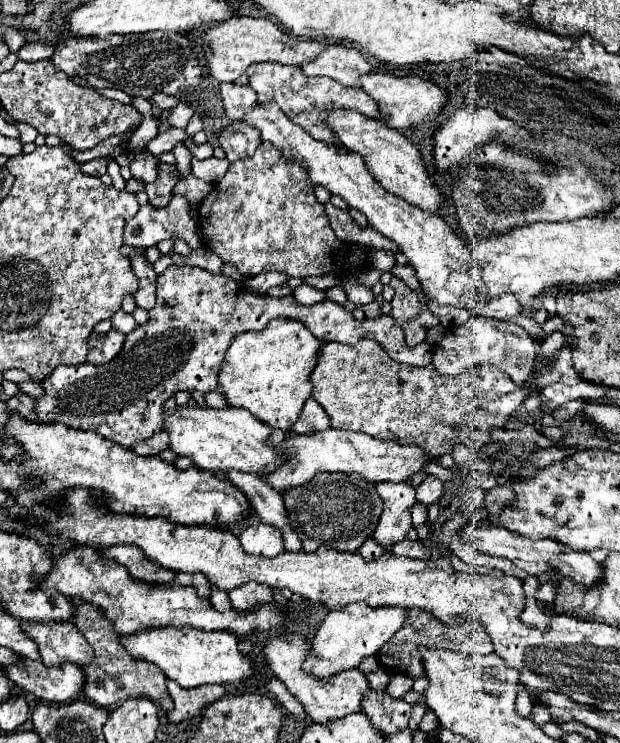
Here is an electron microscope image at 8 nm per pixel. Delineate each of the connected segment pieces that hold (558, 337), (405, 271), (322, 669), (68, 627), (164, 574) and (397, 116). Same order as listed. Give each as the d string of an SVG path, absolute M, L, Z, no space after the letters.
M552 332L548 334L544 340L542 340L542 348L540 348L540 358L548 360L548 358L554 358L556 352L564 346L564 334L562 332Z
M396 265L393 268L392 275L399 277L400 279L403 279L403 281L412 289L414 290L420 301L422 303L427 303L428 299L424 295L420 284L418 282L418 279L416 277L416 273L414 272L414 269L410 266L401 266L401 265Z
M348 604L340 610L330 610L316 632L314 642L310 644L310 652L304 660L302 670L312 678L326 682L344 670L356 668L362 658L378 654L380 646L388 642L396 630L400 630L404 614L406 610L396 610L388 606L372 608L366 604Z
M24 622L24 630L32 630L32 638L40 646L40 656L44 666L62 666L64 662L76 666L90 666L94 662L92 646L84 640L74 624L64 622L64 626L48 622Z
M116 544L108 548L98 550L100 556L108 560L116 560L118 564L126 566L128 572L134 578L140 578L142 582L172 582L174 572L162 568L158 562L152 562L144 556L144 552L138 546L128 546L128 544Z
M370 72L370 74L360 76L360 88L376 102L376 106L380 110L380 122L384 122L386 126L390 126L394 130L404 130L404 128L410 128L424 120L434 118L446 102L444 90L440 90L436 84L416 78L416 76L398 78L398 76L386 74L386 72Z

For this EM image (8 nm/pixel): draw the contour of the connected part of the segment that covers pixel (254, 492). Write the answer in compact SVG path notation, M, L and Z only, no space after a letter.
M232 470L232 472L228 472L228 480L246 494L246 498L252 502L256 514L260 516L260 520L264 524L274 526L274 528L278 526L278 530L282 532L284 550L288 550L288 552L302 550L300 538L288 526L288 514L282 504L282 494L276 494L274 490L270 490L258 474Z

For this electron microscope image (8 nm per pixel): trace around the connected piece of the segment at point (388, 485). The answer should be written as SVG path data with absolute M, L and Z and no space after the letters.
M380 482L380 484L376 484L376 492L384 502L384 510L382 510L378 526L374 530L374 540L390 550L390 544L404 540L408 530L412 528L410 510L414 504L414 488L408 482Z

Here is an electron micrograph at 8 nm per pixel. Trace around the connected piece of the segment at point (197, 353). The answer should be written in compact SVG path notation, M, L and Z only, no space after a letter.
M168 268L164 274L158 276L156 280L158 292L156 292L156 304L150 310L150 318L146 324L134 328L128 336L126 342L120 350L120 354L104 364L104 366L88 366L88 364L78 364L78 366L58 366L48 378L40 382L44 396L34 398L34 412L40 422L46 424L66 424L76 430L94 430L102 438L114 440L120 446L132 446L132 442L144 440L156 432L156 426L160 426L160 414L162 414L162 402L176 394L178 390L200 390L200 392L210 392L216 390L218 382L218 372L220 364L224 360L224 354L236 334L244 332L254 332L262 330L268 326L272 318L290 318L302 322L316 338L322 342L342 342L342 344L356 344L362 338L370 338L380 342L384 348L388 348L388 354L396 362L412 364L412 366L428 366L432 362L432 348L428 342L422 342L416 348L408 348L404 342L402 328L386 314L380 314L378 318L364 318L356 320L350 310L344 306L324 300L316 302L312 306L302 306L294 302L292 296L284 298L272 298L272 296L262 296L262 294L252 294L246 286L240 282L206 272L202 268Z

